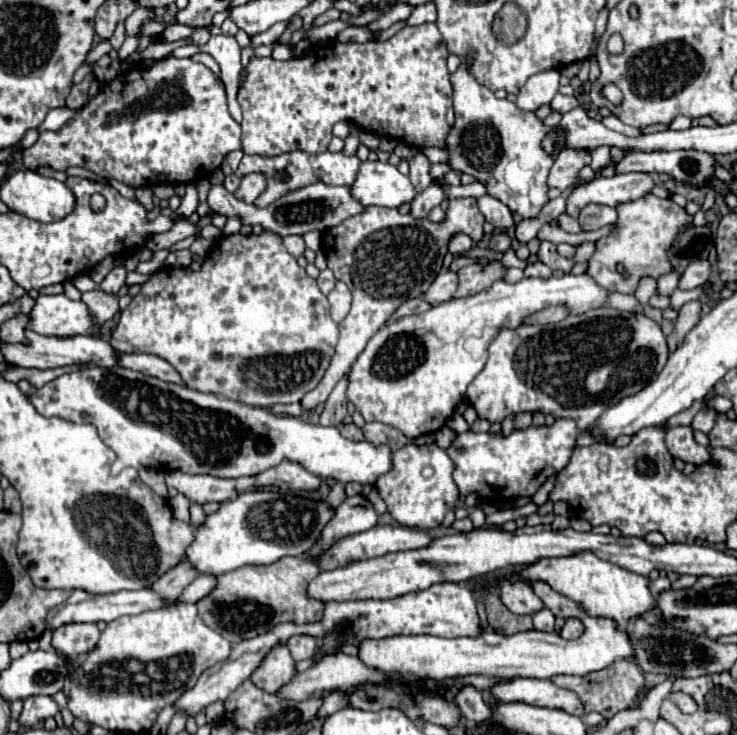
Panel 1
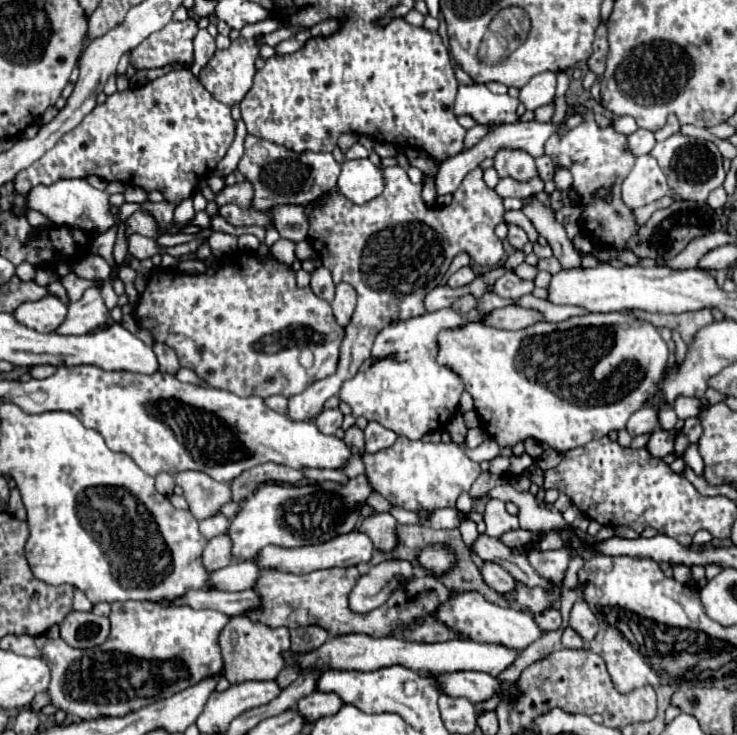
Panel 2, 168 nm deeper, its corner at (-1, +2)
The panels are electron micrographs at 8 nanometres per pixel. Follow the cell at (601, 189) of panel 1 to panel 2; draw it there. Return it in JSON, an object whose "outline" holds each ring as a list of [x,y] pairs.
{"outline":[[[640,155],[622,183],[624,203],[636,209],[654,203],[664,195],[668,195],[668,183],[666,175],[658,167],[658,161],[652,155]]]}

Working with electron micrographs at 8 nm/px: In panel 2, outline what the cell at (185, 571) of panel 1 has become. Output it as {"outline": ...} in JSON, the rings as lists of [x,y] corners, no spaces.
{"outline":[[[226,533],[210,539],[204,553],[202,553],[202,561],[204,561],[206,569],[218,571],[218,569],[230,565],[234,561],[230,551],[232,551],[232,543],[230,543],[230,537]]]}

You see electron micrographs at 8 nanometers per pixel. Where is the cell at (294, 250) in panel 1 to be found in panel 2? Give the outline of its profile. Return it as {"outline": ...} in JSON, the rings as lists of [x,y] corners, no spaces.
{"outline":[[[278,239],[278,241],[270,247],[270,253],[272,253],[274,259],[278,259],[280,263],[292,265],[292,263],[296,261],[294,247],[296,247],[296,243],[292,243],[292,241],[288,241],[288,239]]]}

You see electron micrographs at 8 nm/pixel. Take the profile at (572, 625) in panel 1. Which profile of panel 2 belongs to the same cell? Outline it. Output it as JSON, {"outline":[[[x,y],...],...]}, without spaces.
{"outline":[[[578,599],[570,611],[570,627],[588,643],[598,631],[598,619],[584,599]]]}

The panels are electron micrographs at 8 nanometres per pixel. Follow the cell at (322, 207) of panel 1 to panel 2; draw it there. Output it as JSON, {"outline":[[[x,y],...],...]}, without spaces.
{"outline":[[[278,205],[268,209],[276,231],[282,239],[290,239],[294,243],[300,243],[306,239],[308,221],[306,221],[306,207],[302,205]]]}

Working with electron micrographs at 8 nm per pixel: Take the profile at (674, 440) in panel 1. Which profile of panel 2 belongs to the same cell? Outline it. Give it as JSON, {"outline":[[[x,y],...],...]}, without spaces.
{"outline":[[[660,429],[660,431],[656,431],[656,433],[650,435],[650,439],[648,439],[648,443],[646,443],[646,449],[648,449],[650,455],[654,455],[656,459],[662,459],[662,457],[666,457],[668,453],[674,451],[674,437],[672,437],[668,431]]]}

